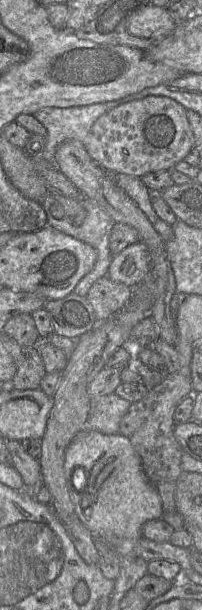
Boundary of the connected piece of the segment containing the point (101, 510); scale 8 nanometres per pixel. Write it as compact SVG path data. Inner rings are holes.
M91 429L80 431L66 449L64 473L75 512L94 535L94 543L95 537L104 538L104 536L137 540L142 537L141 529L146 522L161 519L163 516L162 500L158 491L146 476L139 454L133 448L130 440L121 433L107 435ZM76 467L85 469L90 475L88 487L80 487L81 491L73 487L72 478Z

